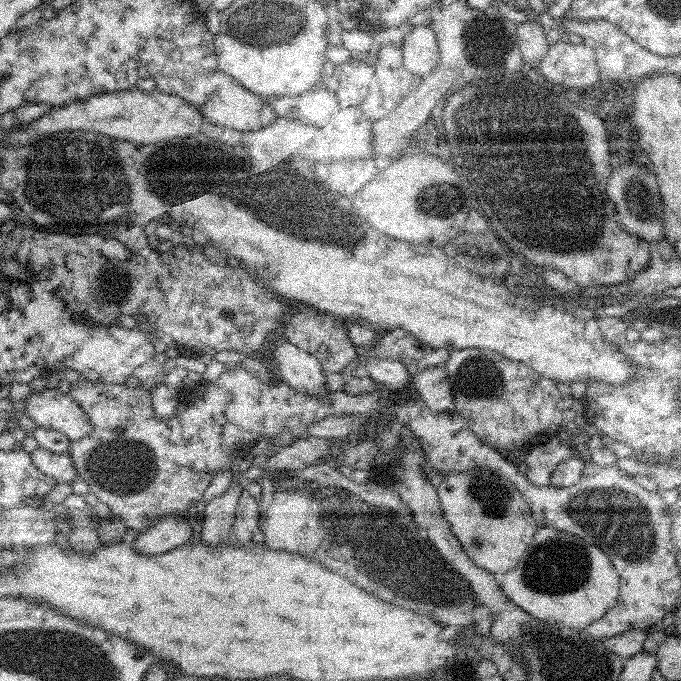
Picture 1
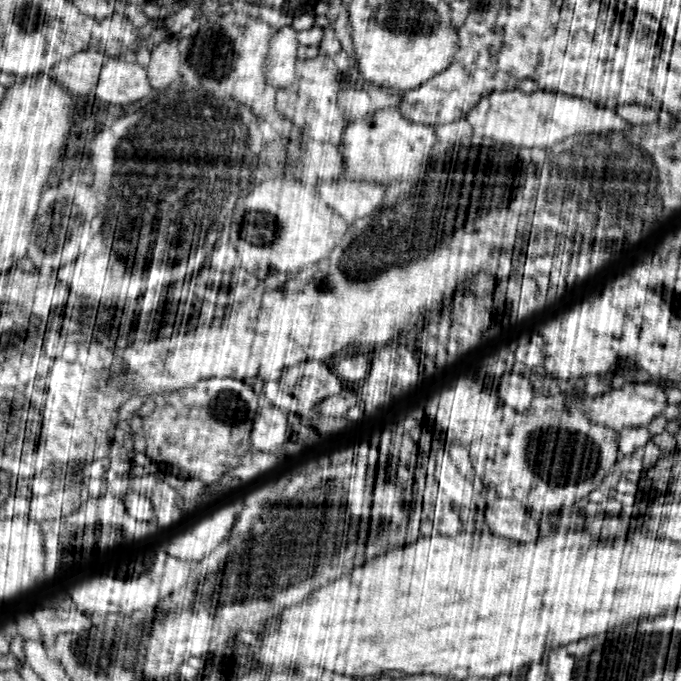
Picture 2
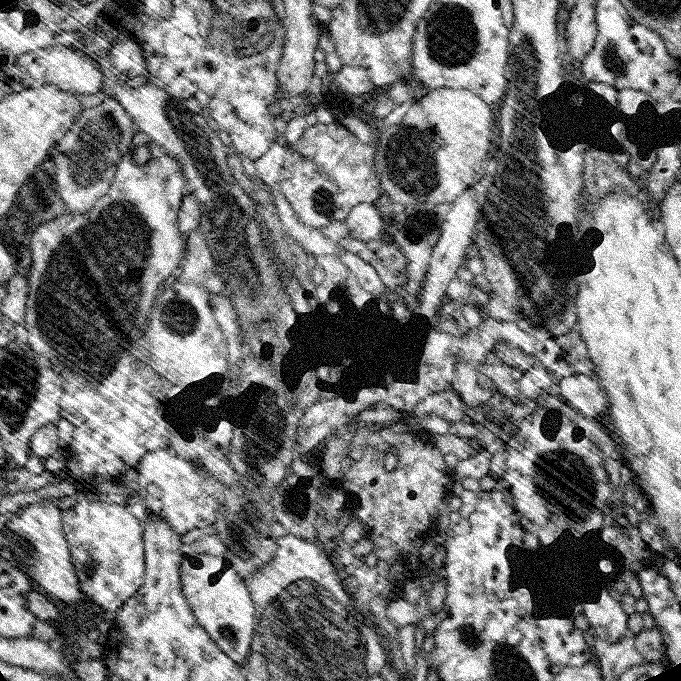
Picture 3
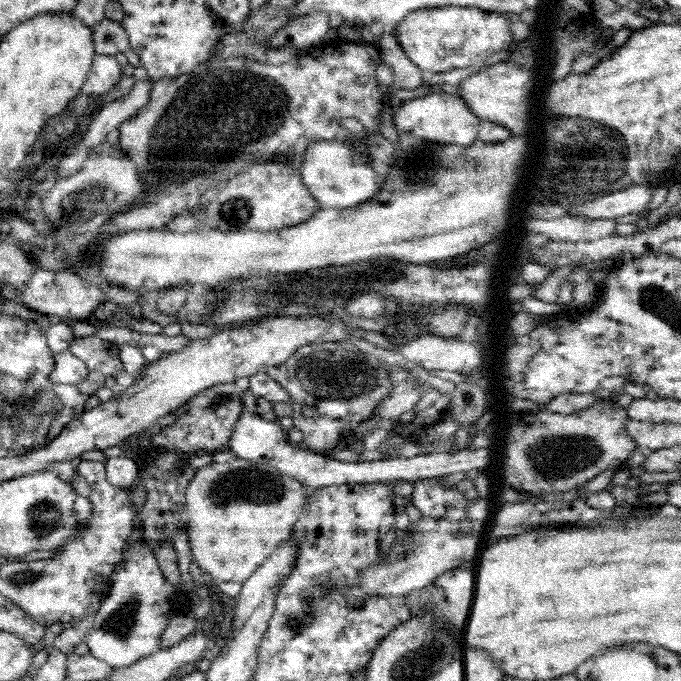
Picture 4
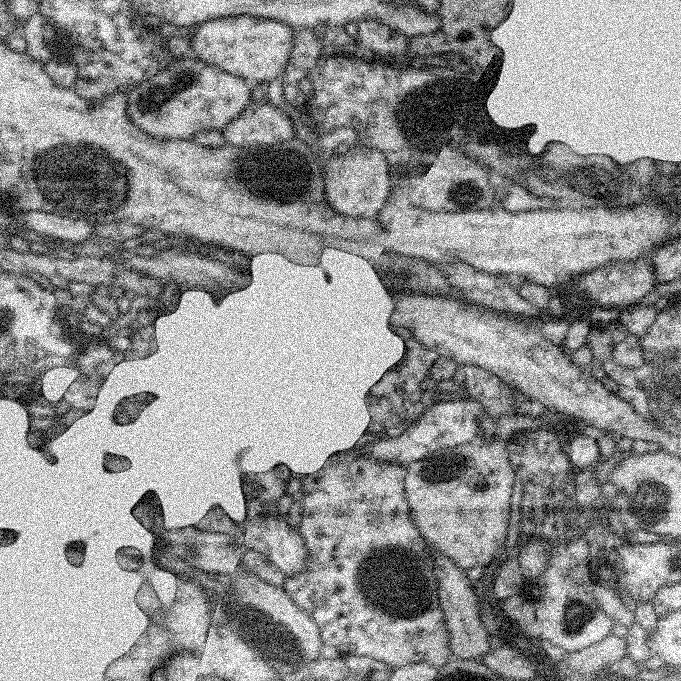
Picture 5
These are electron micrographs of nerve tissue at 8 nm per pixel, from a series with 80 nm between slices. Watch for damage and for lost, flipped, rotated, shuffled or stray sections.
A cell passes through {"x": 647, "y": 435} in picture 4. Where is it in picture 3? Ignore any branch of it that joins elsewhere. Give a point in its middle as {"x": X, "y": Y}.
{"x": 608, "y": 619}

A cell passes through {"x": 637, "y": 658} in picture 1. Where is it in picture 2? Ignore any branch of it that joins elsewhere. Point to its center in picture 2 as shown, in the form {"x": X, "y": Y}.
{"x": 53, "y": 676}

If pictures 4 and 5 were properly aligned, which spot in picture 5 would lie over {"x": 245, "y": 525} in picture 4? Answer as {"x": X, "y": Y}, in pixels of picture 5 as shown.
{"x": 459, "y": 506}

